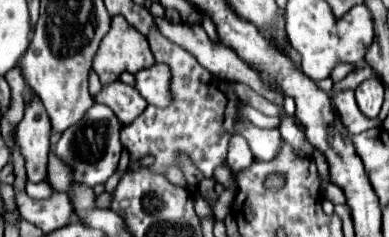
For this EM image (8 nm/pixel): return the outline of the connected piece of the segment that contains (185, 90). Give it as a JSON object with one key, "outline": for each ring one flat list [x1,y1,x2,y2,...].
{"outline":[[150,30,146,34,150,50,156,58,156,62,164,62,170,66,172,78,170,78,170,94,172,94,172,104,166,108,156,108,148,106,132,124,122,126,120,130,120,142,122,148,128,150,130,154,130,170,136,172,140,170,140,160,144,156,154,156,156,164,148,166,156,174,166,174,170,166,180,168,178,156,186,154,192,164,206,176,210,178,214,170,226,162,228,156,228,144,232,136,240,134,248,140,248,146,254,154,254,160,272,160,280,152,280,142,282,136,278,130,266,130,254,126,246,116,244,116,244,106,234,90,234,82,220,80,212,72,208,72,204,66,198,64,194,54,190,54,186,48,178,46,176,42,168,40,162,36,158,30]]}

